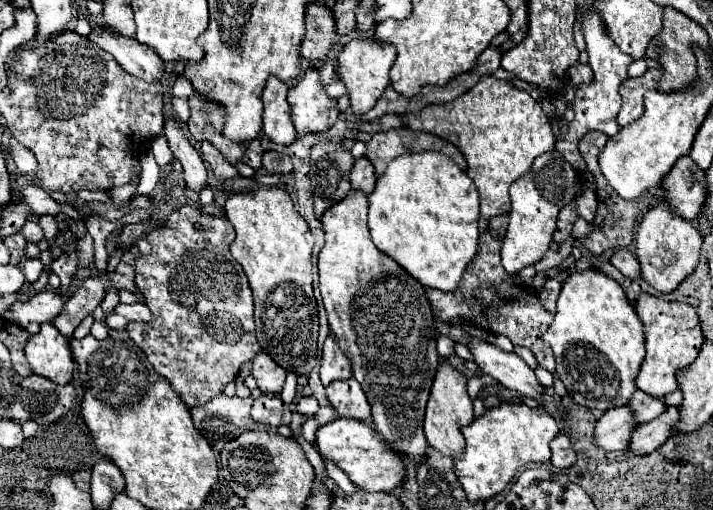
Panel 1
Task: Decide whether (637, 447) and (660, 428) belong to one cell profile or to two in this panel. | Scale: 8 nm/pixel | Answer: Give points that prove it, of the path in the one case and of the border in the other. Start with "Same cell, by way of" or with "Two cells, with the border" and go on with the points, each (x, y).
Same cell, by way of (646, 441)

